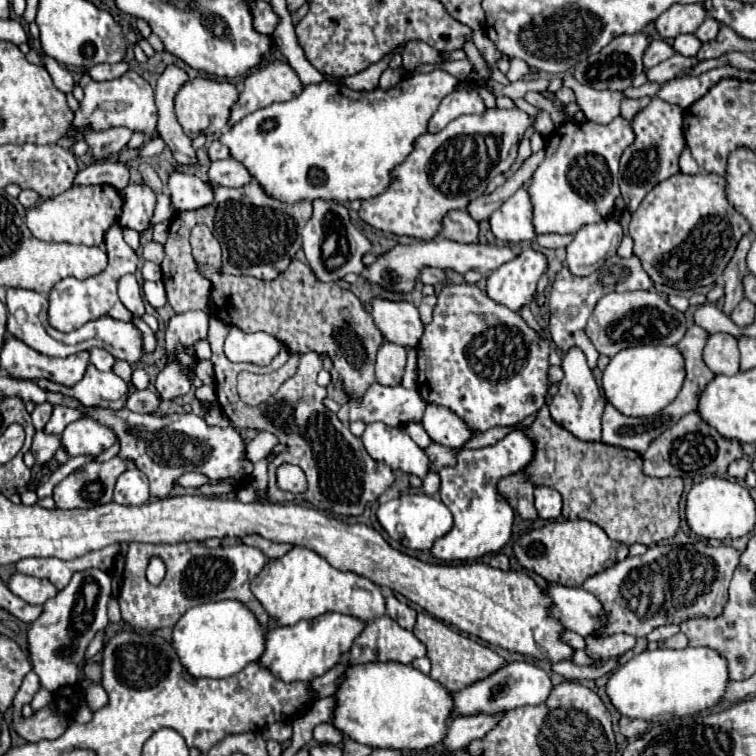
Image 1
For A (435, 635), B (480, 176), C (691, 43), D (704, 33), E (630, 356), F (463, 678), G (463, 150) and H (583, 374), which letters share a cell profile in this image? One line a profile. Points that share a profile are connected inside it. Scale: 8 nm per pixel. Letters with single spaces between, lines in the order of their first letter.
A F
B G
C
D
E
H

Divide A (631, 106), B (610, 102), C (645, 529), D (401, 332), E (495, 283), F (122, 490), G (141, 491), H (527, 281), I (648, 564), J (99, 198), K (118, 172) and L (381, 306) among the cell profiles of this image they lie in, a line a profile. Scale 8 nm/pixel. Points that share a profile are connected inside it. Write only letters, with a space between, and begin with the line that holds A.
A
B
C
D L
E H
F G
I
J
K

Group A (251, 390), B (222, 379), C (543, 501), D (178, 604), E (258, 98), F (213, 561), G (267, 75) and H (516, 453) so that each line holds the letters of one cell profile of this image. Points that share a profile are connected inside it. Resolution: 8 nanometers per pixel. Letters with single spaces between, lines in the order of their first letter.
A
B
C
D F
E G
H

